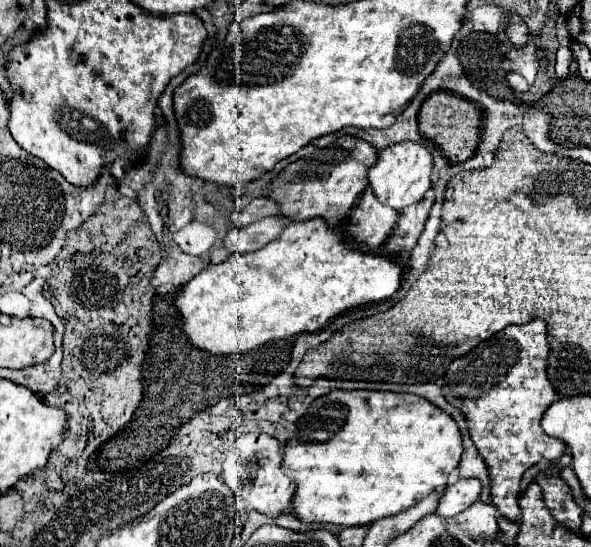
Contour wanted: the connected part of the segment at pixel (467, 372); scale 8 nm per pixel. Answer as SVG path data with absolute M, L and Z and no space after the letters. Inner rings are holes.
M538 318L522 326L506 326L480 342L468 354L452 360L444 376L442 396L464 414L470 438L490 472L490 504L508 520L520 516L516 498L522 474L544 458L558 460L566 450L562 442L550 438L540 428L542 414L558 400L546 376L546 358L546 322Z

